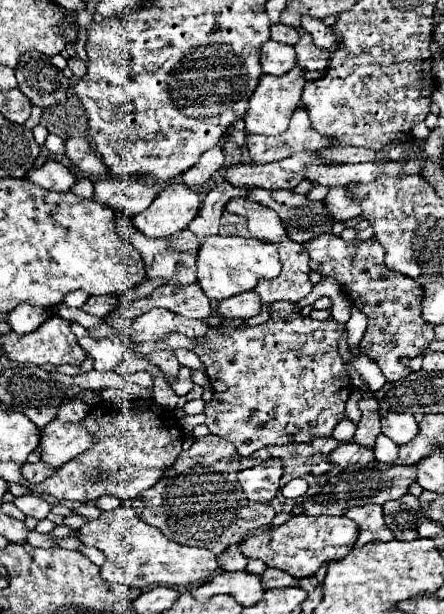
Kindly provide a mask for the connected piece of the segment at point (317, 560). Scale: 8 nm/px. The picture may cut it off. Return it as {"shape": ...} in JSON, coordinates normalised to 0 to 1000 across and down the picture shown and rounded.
{"shape":[[[660,839],[646,852],[628,858],[606,855],[592,858],[588,865],[565,868],[538,884],[538,894],[556,910],[588,910],[601,917],[601,923],[624,923],[664,943],[682,943],[709,936],[727,917],[782,907],[800,881],[804,881],[804,852],[795,852],[777,839],[768,842]]]}

